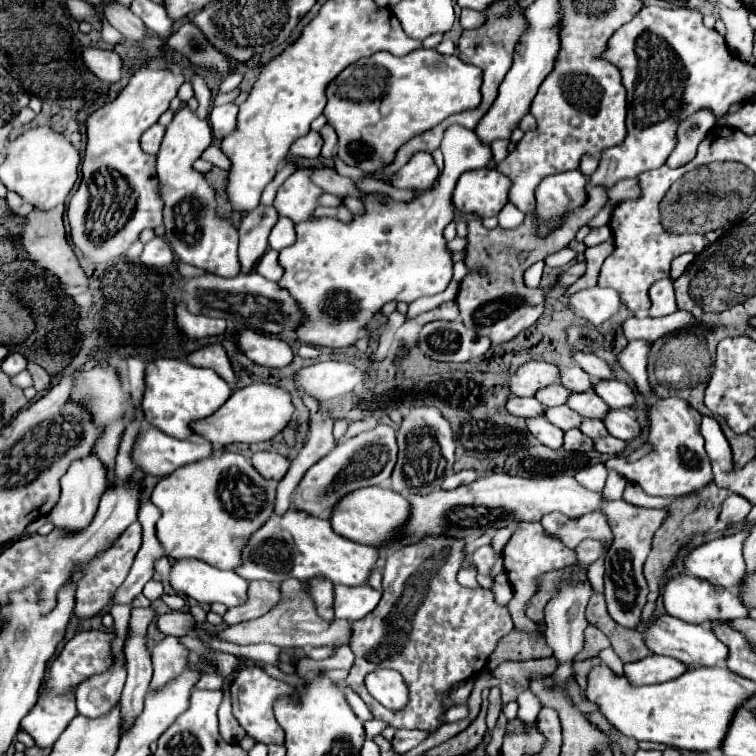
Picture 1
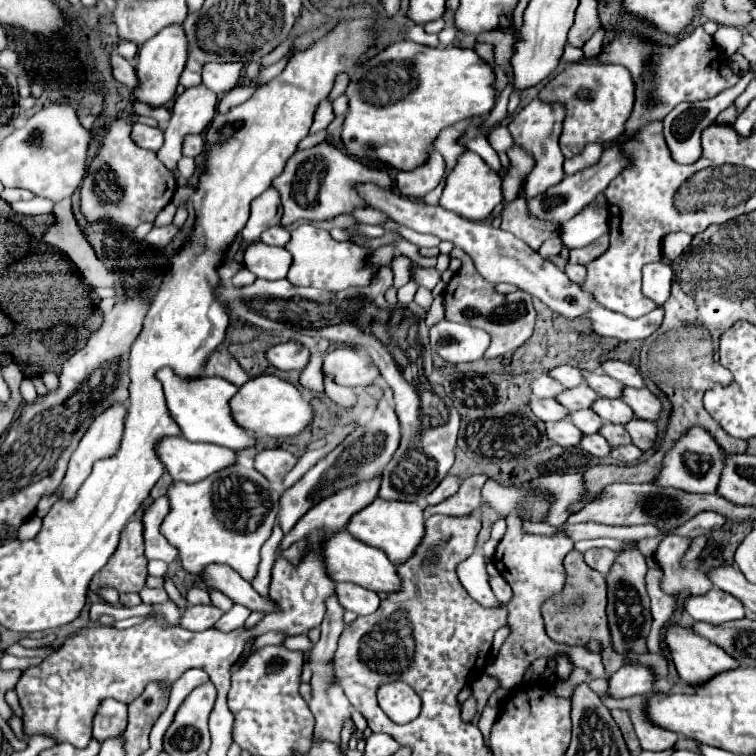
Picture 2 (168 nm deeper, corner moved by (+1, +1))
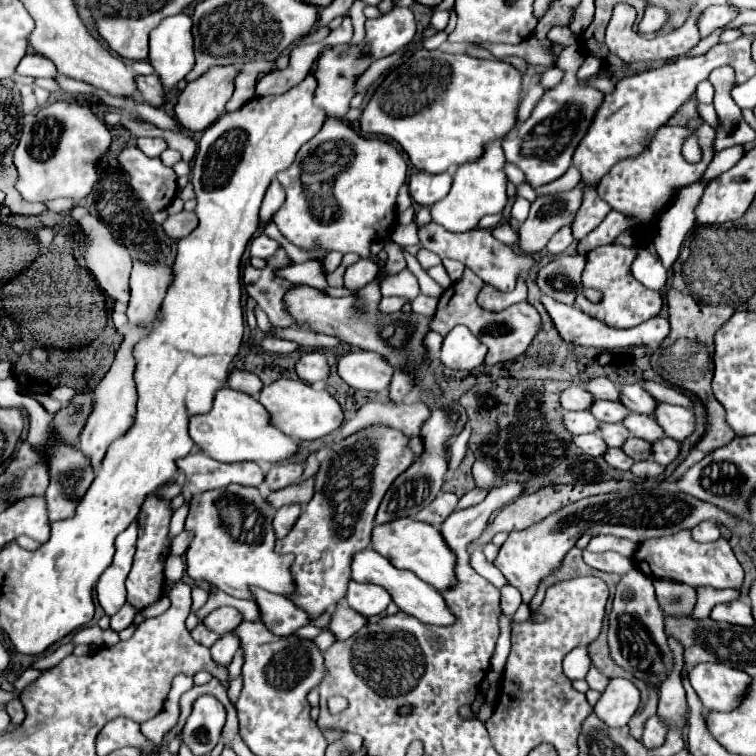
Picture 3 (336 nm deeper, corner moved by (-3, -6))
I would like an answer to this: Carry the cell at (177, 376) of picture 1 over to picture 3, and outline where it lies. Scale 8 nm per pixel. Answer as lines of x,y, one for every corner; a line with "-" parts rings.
224,387
216,393
210,413
196,415
190,419
190,437
204,453
222,463
262,461
274,465
294,457
300,447
296,439
284,435
278,427
270,423
270,413
258,399
230,387

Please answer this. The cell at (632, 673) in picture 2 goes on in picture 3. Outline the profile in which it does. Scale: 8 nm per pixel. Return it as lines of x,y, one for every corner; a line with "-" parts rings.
610,679
594,713
608,727
626,727
640,703
640,691
628,679

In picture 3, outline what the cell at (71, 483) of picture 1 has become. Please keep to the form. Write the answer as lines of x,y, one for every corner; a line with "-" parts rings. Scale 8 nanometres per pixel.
134,325
122,339
118,351
116,351
116,357
114,357
114,363
110,367
110,371
104,375
104,379
98,383
98,387
94,389
92,393
92,411
86,419
86,425
80,433
80,449
84,453
90,455
92,459
92,465
100,465
100,461
104,459
104,453
108,449
108,445
118,439
126,429
128,425
132,425
132,413
136,413
136,399
138,399
138,393
136,393
136,383
134,383
134,369
136,369
136,361
134,361
134,345
144,339
146,335
150,333
150,327
144,327
144,325

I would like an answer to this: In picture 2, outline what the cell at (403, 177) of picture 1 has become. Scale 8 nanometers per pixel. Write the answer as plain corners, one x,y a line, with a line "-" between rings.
438,150
428,152
428,160
410,172
398,172
394,186
396,192
408,198
422,198
434,190
444,174
444,158

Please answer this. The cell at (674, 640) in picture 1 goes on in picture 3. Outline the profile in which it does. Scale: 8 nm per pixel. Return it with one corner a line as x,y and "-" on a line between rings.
700,663
690,671
690,683
708,711
734,711
740,707
752,679
720,663

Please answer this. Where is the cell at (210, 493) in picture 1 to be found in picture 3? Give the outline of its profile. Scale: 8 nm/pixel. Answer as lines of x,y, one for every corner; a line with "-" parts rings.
228,485
226,489
206,491
192,499
186,519
186,529
194,531
194,539
186,551
188,575
192,579
204,579
238,599
252,599
250,587
290,595
296,587
290,573
292,557
274,551
272,515
274,509
268,507
256,487

